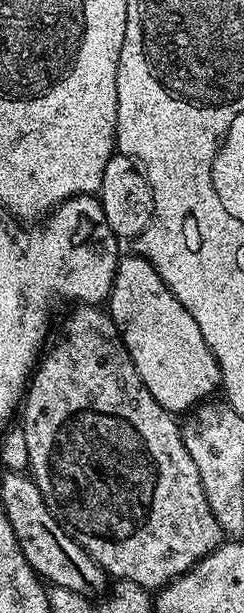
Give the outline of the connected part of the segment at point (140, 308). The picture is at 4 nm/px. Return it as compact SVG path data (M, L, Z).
M121 255L106 308L134 362L134 370L138 370L138 378L142 378L146 390L154 394L154 402L158 402L166 411L173 414L187 413L197 404L209 399L215 393L212 392L215 388L217 391L221 387L220 367L210 346L206 346L206 338L202 338L202 330L198 330L198 322L194 322L190 310L186 310L186 306L182 306L182 302L174 298L166 282L162 282L152 263L144 256Z

